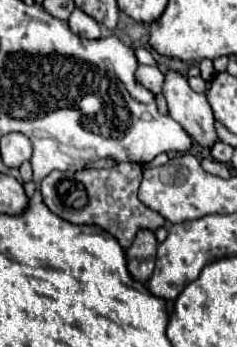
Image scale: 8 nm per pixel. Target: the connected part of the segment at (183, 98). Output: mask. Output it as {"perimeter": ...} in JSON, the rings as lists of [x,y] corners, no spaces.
{"perimeter":[[[169,70],[163,84],[163,96],[167,98],[169,116],[177,120],[183,130],[203,148],[213,148],[219,140],[215,132],[215,116],[205,94],[197,94],[187,84],[187,78]]]}

